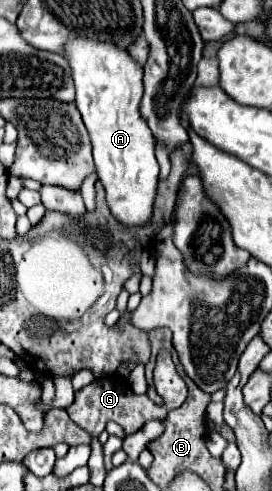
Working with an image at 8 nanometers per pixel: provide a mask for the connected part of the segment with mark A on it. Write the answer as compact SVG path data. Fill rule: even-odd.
M87 37L69 39L61 55L73 73L75 103L91 137L97 175L107 191L111 213L129 227L145 225L153 211L159 163L155 159L155 137L139 115L143 67L123 47Z

